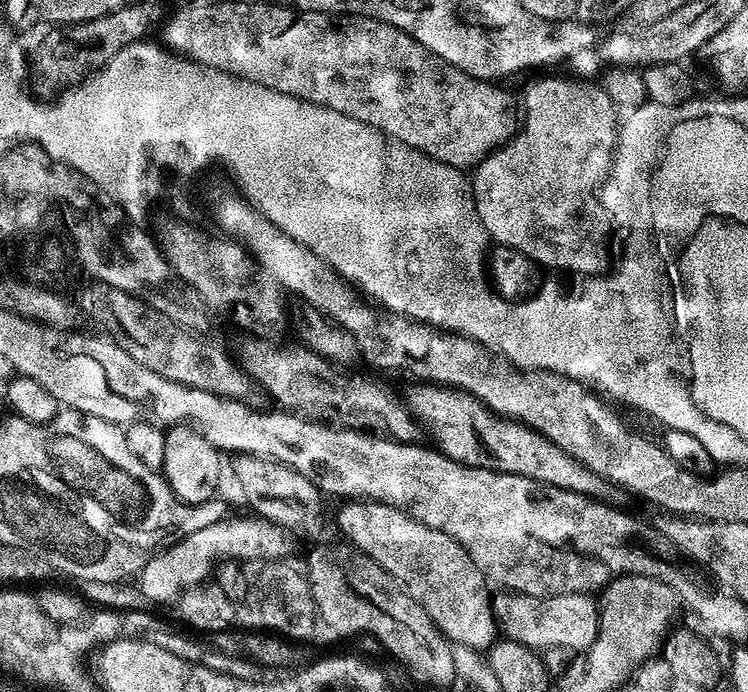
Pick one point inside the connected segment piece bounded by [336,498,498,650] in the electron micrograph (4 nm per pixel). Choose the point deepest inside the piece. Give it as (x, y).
(433, 568)

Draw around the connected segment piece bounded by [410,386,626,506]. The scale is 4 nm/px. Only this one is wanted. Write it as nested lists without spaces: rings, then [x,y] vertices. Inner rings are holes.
[[[424,386],[419,390],[421,392],[410,400],[416,418],[422,421],[426,428],[428,426],[438,439],[444,440],[444,455],[458,461],[459,464],[471,468],[485,468],[491,472],[518,474],[543,484],[558,486],[562,490],[603,500],[613,506],[623,505],[622,502],[626,499],[623,488],[594,474],[592,470],[570,458],[570,454],[558,450],[558,446],[554,446],[532,428],[499,418],[468,393],[439,386]]]

